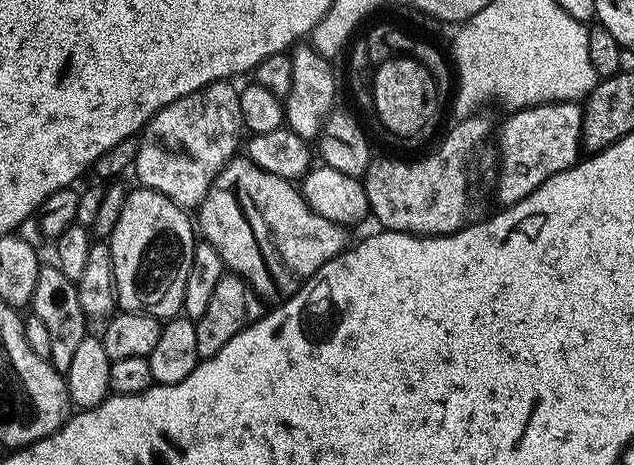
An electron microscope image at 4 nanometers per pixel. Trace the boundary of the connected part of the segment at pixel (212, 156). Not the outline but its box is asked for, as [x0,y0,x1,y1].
[133,80,241,210]

